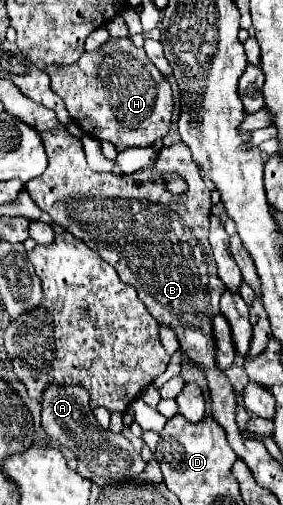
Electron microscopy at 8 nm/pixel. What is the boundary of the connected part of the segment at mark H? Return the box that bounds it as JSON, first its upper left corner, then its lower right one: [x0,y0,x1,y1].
[46,37,174,151]

